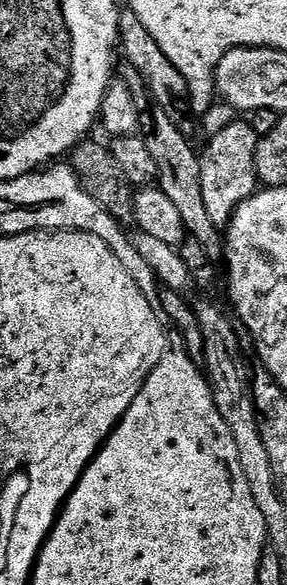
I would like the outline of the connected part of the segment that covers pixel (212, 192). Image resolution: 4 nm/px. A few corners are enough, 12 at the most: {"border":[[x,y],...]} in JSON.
{"border":[[225,125],[200,150],[203,203],[228,226],[258,192],[258,135]]}

